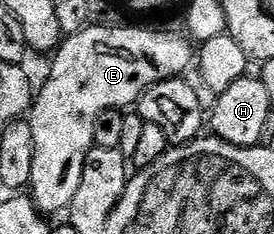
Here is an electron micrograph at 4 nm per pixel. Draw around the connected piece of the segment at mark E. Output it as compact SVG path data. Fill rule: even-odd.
M89 24L83 30L79 30L77 34L67 35L55 51L54 57L56 59L53 60L52 67L48 70L48 79L45 80L41 90L39 87L32 109L26 118L34 132L34 172L30 183L30 197L35 202L36 209L45 216L56 214L59 210L60 213L67 211L68 205L74 200L74 192L78 192L78 184L82 184L84 161L88 153L94 149L94 120L98 120L98 116L107 110L127 111L129 108L135 107L141 96L150 88L154 88L154 84L187 75L188 65L191 67L194 62L194 46L187 37L179 38L178 35L167 34L164 30L143 30L140 26L95 26L95 24Z

